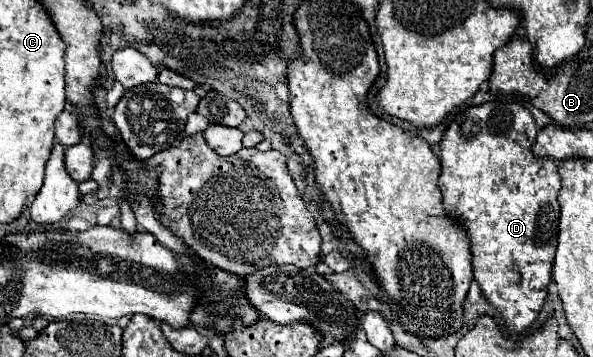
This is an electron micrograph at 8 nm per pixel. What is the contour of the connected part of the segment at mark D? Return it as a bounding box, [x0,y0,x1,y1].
[438,100,560,334]

